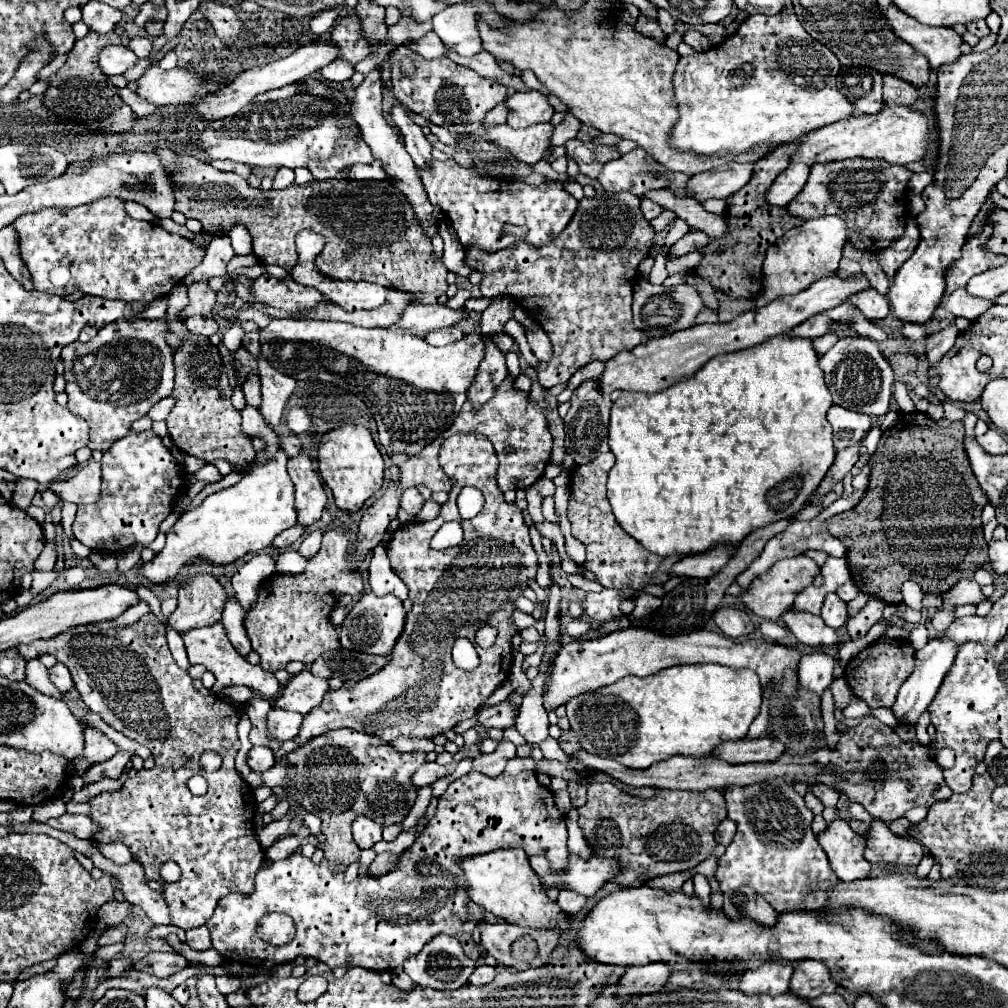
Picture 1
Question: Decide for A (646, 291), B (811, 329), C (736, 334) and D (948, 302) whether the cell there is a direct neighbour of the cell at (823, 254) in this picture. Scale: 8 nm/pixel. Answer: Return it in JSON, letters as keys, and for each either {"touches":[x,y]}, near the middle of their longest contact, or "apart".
{"A":"apart","B":"apart","C":{"touches":[796,292]},"D":"apart"}

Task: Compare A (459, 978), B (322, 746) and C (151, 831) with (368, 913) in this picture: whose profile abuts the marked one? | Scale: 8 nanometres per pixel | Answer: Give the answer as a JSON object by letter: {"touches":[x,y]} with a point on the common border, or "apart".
{"A":{"touches":[433,937]},"B":{"touches":[330,863]},"C":{"touches":[237,892]}}

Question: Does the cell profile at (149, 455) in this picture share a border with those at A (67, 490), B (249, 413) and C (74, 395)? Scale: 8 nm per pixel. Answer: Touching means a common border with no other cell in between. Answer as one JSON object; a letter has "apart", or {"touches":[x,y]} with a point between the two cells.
{"A":{"touches":[100,489]},"B":"apart","C":{"touches":[117,440]}}

